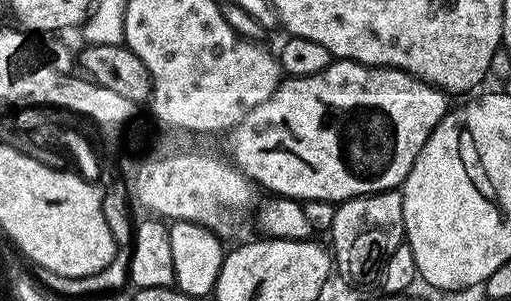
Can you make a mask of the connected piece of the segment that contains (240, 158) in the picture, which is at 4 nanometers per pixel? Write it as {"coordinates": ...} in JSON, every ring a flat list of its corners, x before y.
{"coordinates":[[338,59,332,61,328,65,328,69,324,69,324,73,316,73,312,77,300,77,299,79,283,78,272,93,272,97,268,97,268,101,264,101,256,109,248,112,241,122,236,124,233,131,229,132,230,155,228,154,228,159,261,190,263,187,266,193,273,193,284,199,299,201,319,199,322,202,337,205,345,199,379,195,381,191,401,188,420,153,420,149,424,149,424,141,428,141,432,129,436,129,436,125,445,117,448,110,446,99,448,99,447,92,442,91,439,87,434,87,431,83,426,83,423,79,417,79,416,76,410,75,406,71,397,71,395,67,369,67,363,63,354,63,351,59]]}

